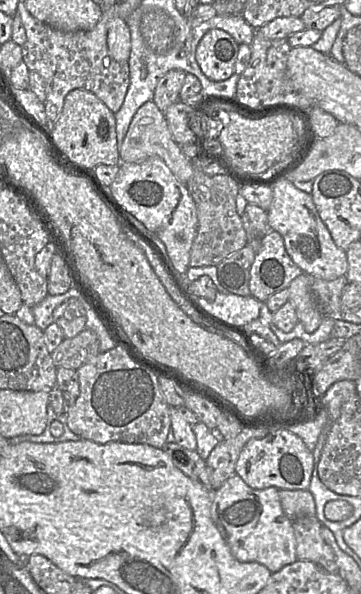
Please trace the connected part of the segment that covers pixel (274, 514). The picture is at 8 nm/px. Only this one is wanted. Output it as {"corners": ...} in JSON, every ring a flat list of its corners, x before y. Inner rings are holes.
{"corners":[[233,474,212,493,211,505,211,518,233,557,243,563,260,563,272,574,298,560,293,524,283,512,278,491,275,487,255,490]]}

